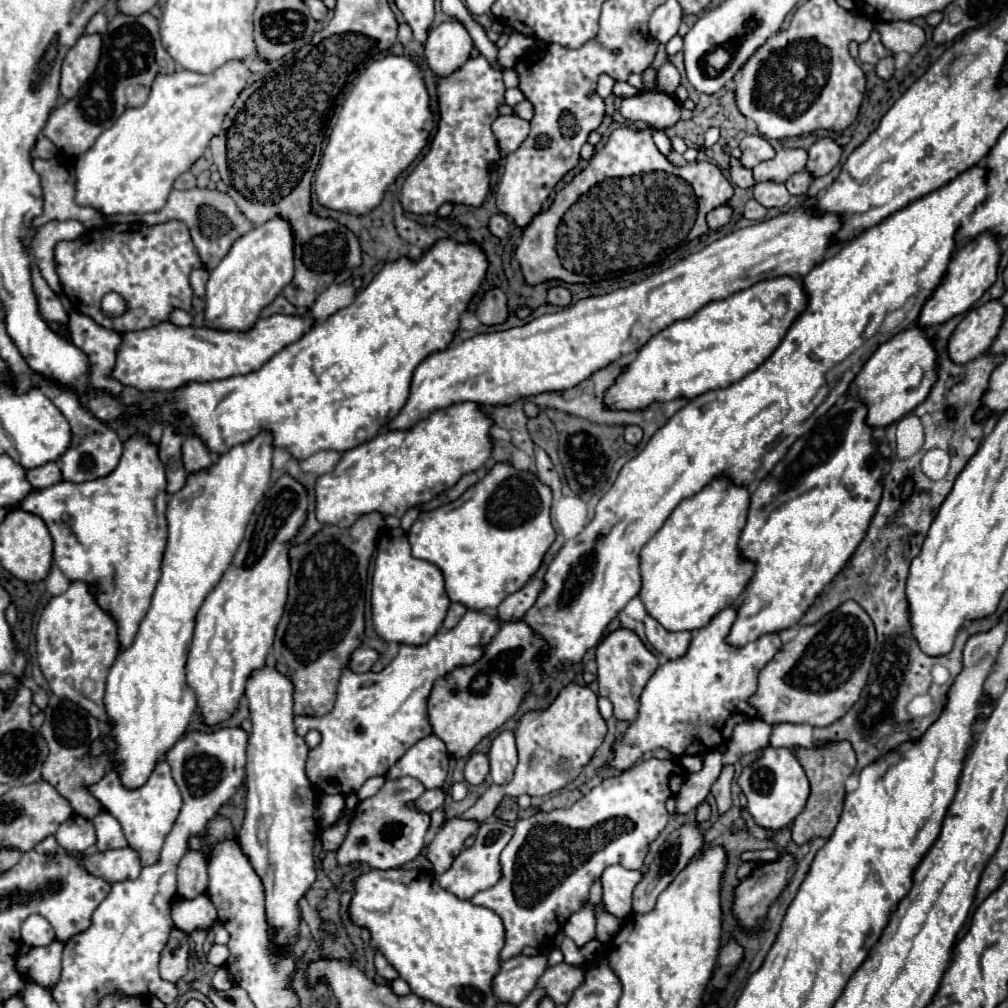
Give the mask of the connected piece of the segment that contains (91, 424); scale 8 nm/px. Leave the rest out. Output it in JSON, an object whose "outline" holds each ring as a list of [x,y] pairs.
{"outline":[[[61,390],[59,396],[53,398],[53,404],[59,408],[59,412],[71,424],[71,446],[59,458],[63,480],[87,482],[87,480],[93,480],[93,478],[109,474],[109,470],[113,470],[113,466],[117,466],[117,462],[121,458],[121,450],[123,450],[113,422],[103,422],[103,420],[95,418],[83,406],[81,394],[77,390]]]}

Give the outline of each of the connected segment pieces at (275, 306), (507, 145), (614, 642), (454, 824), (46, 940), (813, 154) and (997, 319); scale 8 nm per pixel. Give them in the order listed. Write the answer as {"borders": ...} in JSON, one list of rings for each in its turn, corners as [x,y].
{"borders":[[[[279,294],[269,306],[263,308],[261,318],[269,318],[269,316],[273,316],[273,314],[295,314],[295,310],[297,310],[297,308],[295,308],[283,294]]],[[[499,116],[493,122],[493,132],[501,146],[501,156],[517,150],[529,136],[529,122],[519,116]]],[[[617,628],[607,638],[603,638],[595,650],[597,660],[597,682],[599,682],[599,696],[605,696],[613,702],[615,718],[633,722],[637,716],[637,702],[653,672],[659,666],[659,658],[651,654],[641,638],[627,628]]],[[[451,818],[439,828],[435,838],[427,846],[427,860],[433,864],[437,876],[453,864],[453,858],[461,852],[465,838],[475,832],[477,824],[461,818]]],[[[31,914],[21,924],[21,942],[23,944],[35,948],[35,946],[49,946],[53,940],[55,940],[53,928],[39,914]]],[[[821,138],[809,148],[809,162],[807,162],[805,170],[813,178],[825,176],[837,166],[837,162],[841,158],[841,152],[843,152],[841,146],[837,146],[831,138]]],[[[991,300],[969,310],[949,340],[949,356],[953,362],[965,364],[985,354],[999,334],[1005,310],[1001,300]]]]}

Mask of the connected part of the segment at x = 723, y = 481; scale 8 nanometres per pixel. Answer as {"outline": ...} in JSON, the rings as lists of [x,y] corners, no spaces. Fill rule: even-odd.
{"outline":[[[717,476],[699,494],[685,498],[673,514],[667,518],[663,528],[643,546],[641,550],[641,600],[661,626],[671,632],[677,630],[699,630],[707,626],[709,620],[739,600],[741,592],[747,588],[755,574],[755,562],[745,560],[739,550],[739,536],[747,522],[749,510],[749,490],[747,486],[735,486],[727,476]]]}

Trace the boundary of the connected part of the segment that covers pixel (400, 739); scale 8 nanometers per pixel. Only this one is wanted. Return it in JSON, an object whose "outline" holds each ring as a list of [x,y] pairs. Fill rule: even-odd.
{"outline":[[[467,610],[461,622],[445,630],[441,628],[427,644],[401,644],[399,654],[381,672],[353,674],[343,670],[337,686],[337,698],[331,712],[319,718],[295,716],[299,736],[311,730],[321,734],[321,742],[309,750],[307,778],[323,794],[349,796],[357,792],[369,778],[383,776],[417,740],[429,736],[429,714],[425,702],[439,678],[445,678],[455,668],[471,666],[485,654],[485,646],[501,628],[497,616],[479,610]]]}

